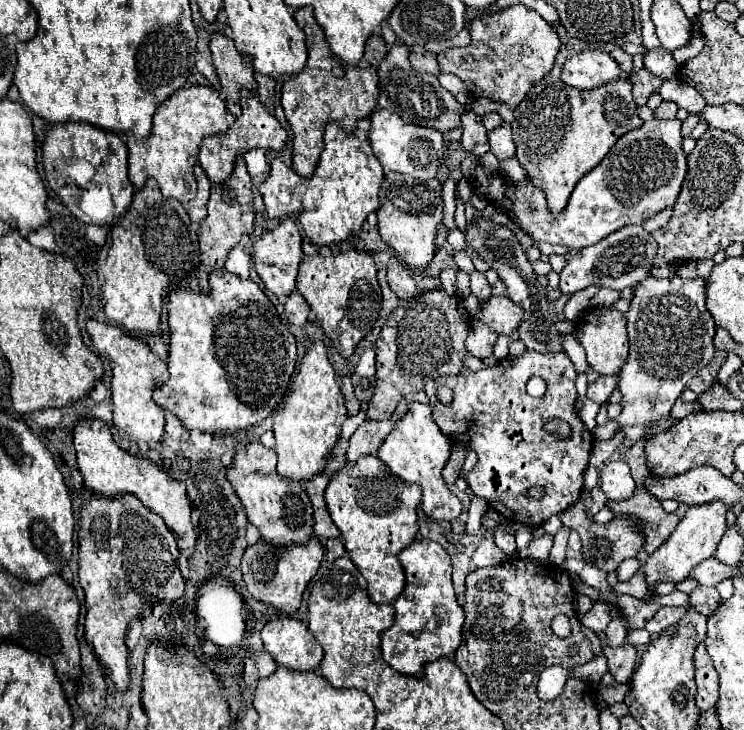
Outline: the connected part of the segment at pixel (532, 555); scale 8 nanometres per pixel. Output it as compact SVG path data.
M542 536L542 538L534 538L530 540L525 548L519 550L519 557L522 559L534 560L535 562L548 562L548 554L550 554L550 548L552 548L552 538L548 536L548 540Z

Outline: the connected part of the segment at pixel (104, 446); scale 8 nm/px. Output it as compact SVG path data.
M90 416L78 418L74 426L74 448L76 448L76 458L78 458L78 470L88 490L92 490L100 498L116 496L124 492L134 494L136 498L140 498L140 502L144 502L146 508L150 508L152 512L164 518L166 526L176 536L180 550L194 548L196 534L190 522L190 502L186 496L186 486L182 482L172 480L152 460L130 456L126 450L122 450L112 440L108 424L98 418L90 418Z

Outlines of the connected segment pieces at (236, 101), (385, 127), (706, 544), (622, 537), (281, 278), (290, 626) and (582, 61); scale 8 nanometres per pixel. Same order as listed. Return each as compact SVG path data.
M220 32L212 34L210 50L212 50L214 68L216 68L220 86L222 86L226 108L234 116L238 116L240 114L240 90L256 88L252 62L244 60L244 56L236 50L234 42Z
M384 108L374 110L370 120L372 120L372 124L370 124L368 142L370 142L372 152L376 154L378 162L384 168L404 172L404 174L410 174L410 176L422 178L422 180L436 178L438 152L442 148L442 134L438 130L416 126L416 124L406 124L400 116L392 114Z
M708 502L708 506L690 506L686 510L686 516L678 522L676 530L670 534L668 542L664 542L642 564L648 588L652 588L658 582L686 580L694 566L698 566L702 560L714 556L724 532L726 532L726 506L724 506L724 502Z
M578 500L574 506L564 510L560 514L560 520L564 526L568 526L580 534L584 560L594 564L596 568L608 572L608 574L614 572L626 558L634 558L644 546L644 538L640 536L640 530L634 526L632 518L620 518L618 516L616 520L610 520L608 524L596 524L596 522L588 520L588 514L582 510L582 500Z
M286 218L280 226L266 232L264 236L260 236L252 246L252 252L254 252L254 270L272 294L288 296L296 290L298 264L302 262L304 254L302 254L302 238L300 238L300 232L292 218Z
M294 616L270 620L262 632L264 650L272 654L276 664L290 670L316 670L324 656L322 646L308 632L308 626Z
M584 50L570 56L562 66L562 82L578 90L592 90L620 78L616 60L600 50Z

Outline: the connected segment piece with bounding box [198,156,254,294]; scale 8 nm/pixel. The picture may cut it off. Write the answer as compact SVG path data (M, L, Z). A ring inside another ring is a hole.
M238 156L234 162L234 172L222 184L212 184L210 200L208 200L208 216L200 222L198 242L200 242L200 266L198 266L198 280L200 290L206 294L208 274L212 268L222 268L228 252L242 240L242 236L250 234L254 228L254 208L252 208L252 180L246 170L244 158Z

